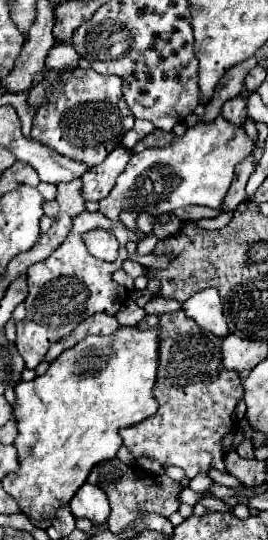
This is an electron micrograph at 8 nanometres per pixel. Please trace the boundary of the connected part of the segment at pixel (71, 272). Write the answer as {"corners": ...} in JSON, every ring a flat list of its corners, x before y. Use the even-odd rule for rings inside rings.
{"corners":[[81,212,75,218,75,224,63,244,43,262,33,264,27,270,27,284,29,284,29,296,25,300,27,316,23,322,17,324,17,350,23,356,25,367,34,370,47,354,49,346,71,334,77,324,81,324,85,318,105,312,105,314,117,314,123,302,127,300,127,290,113,280,113,274,121,268,121,264,127,260,125,244,129,240,137,240,137,234,127,230,123,222,111,224,111,220,103,220,99,212],[95,228,109,230,117,242,119,242,119,258,115,262,103,262,89,254,83,234]]}

